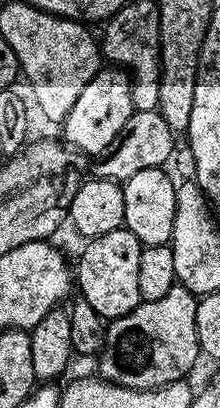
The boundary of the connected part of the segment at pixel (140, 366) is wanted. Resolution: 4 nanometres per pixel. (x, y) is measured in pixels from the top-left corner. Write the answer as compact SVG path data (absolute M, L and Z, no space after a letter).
M176 283L164 295L164 299L143 301L128 315L117 317L106 327L106 338L102 344L102 352L97 354L97 376L111 385L122 385L125 389L163 389L173 381L189 378L194 364L200 361L200 350L196 339L196 307L198 297L191 294L184 286Z

